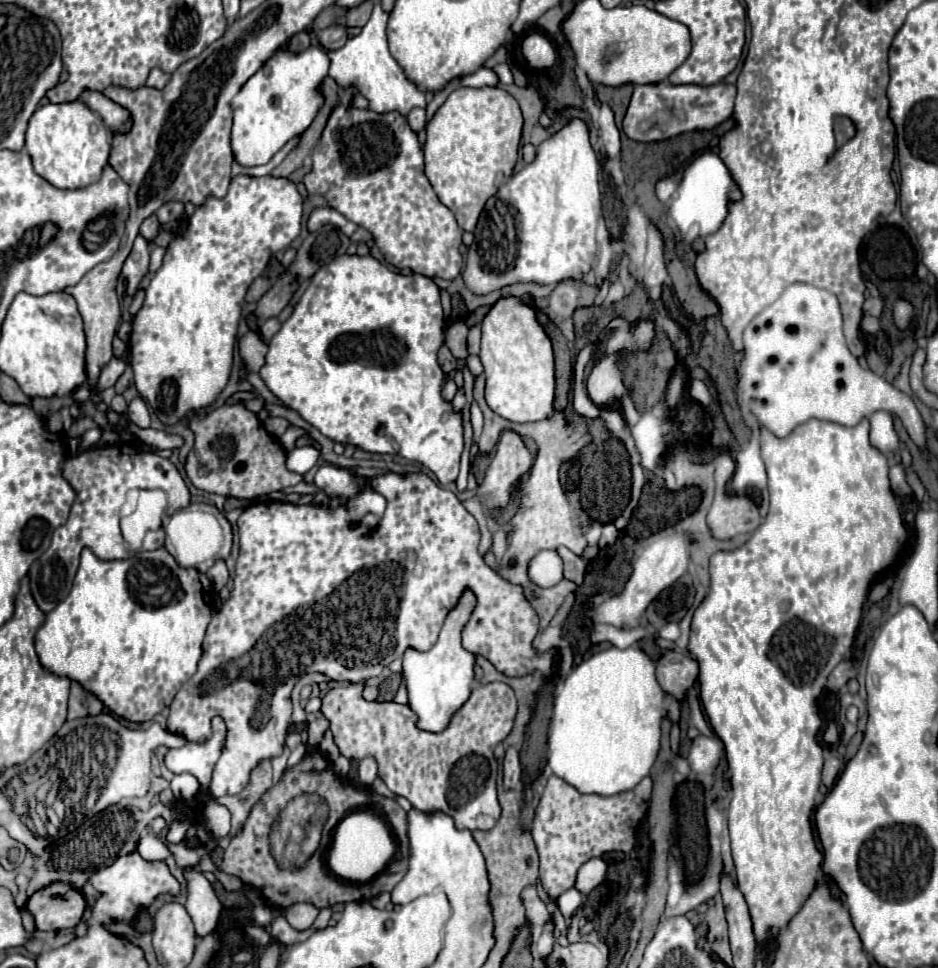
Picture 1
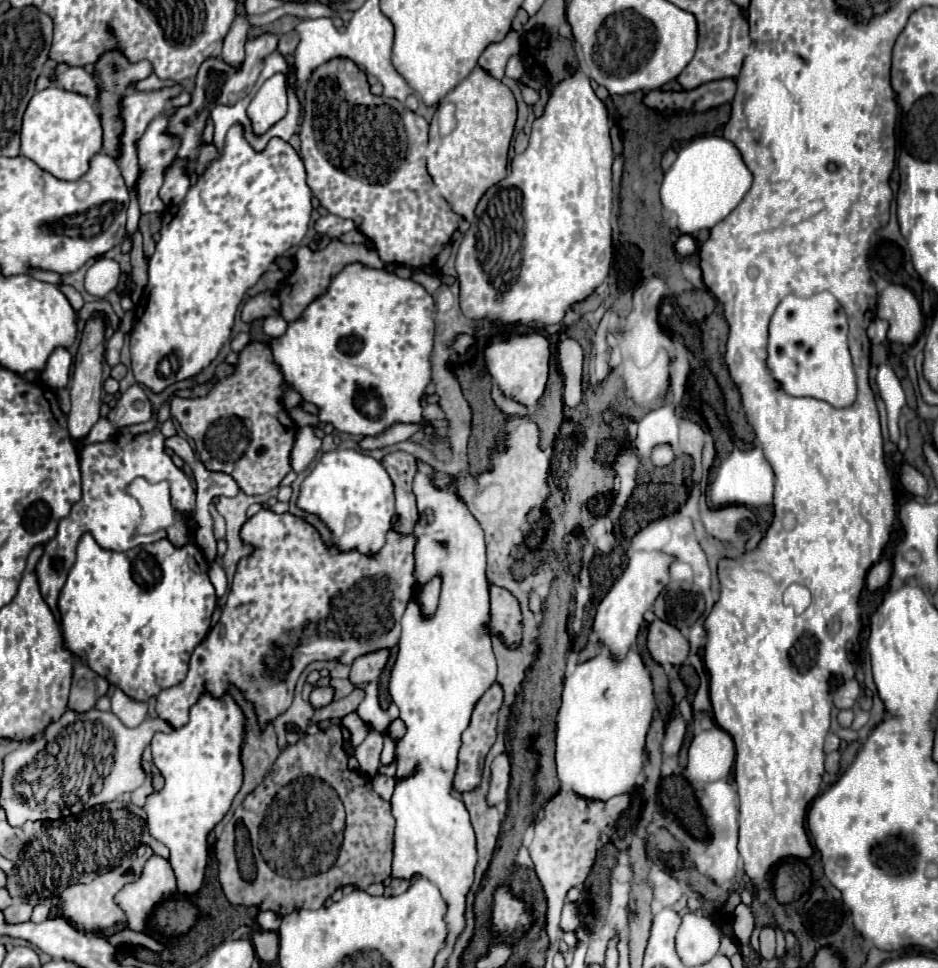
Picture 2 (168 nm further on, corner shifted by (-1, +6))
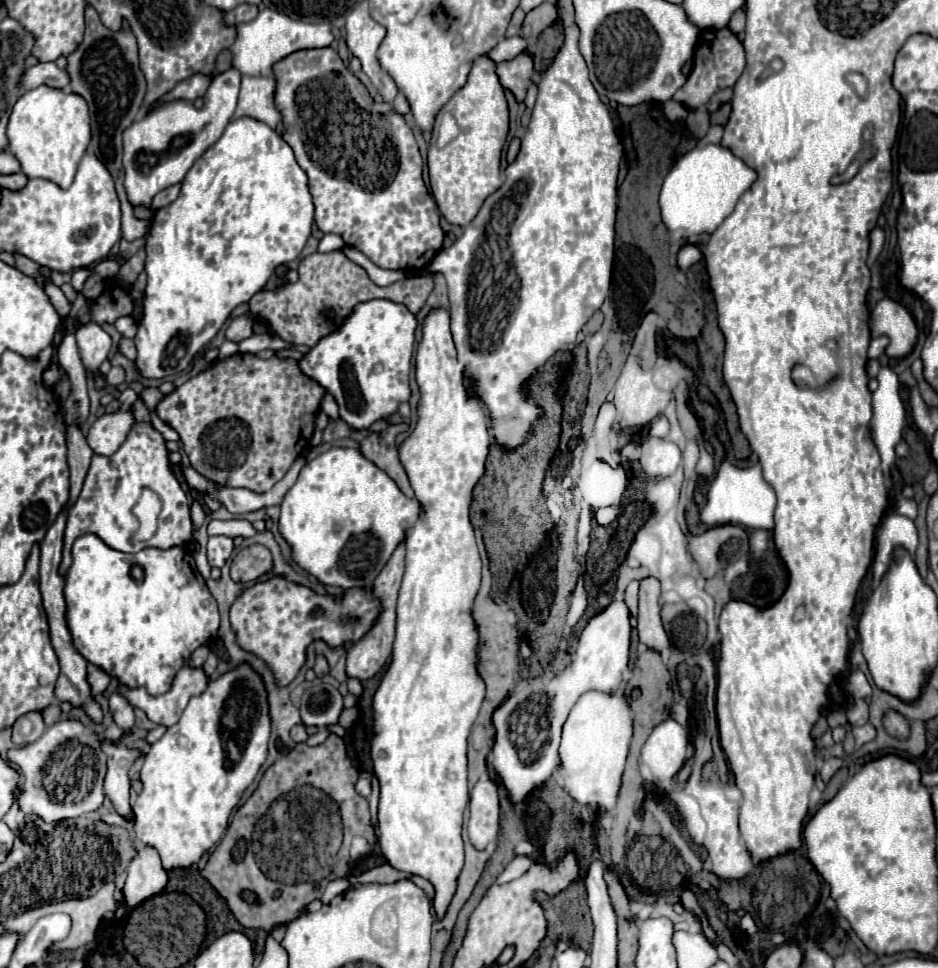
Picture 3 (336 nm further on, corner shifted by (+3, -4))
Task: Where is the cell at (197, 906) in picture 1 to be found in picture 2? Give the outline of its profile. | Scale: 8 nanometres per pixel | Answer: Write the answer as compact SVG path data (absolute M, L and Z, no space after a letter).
M203 693L199 701L191 707L189 723L173 729L171 733L155 733L151 741L153 763L165 779L161 791L151 793L145 799L147 827L151 837L169 847L169 863L177 877L177 889L181 893L195 895L203 885L203 875L207 867L207 835L215 829L215 825L225 817L231 807L233 797L239 793L243 783L243 765L241 765L241 749L245 739L245 715L237 701L223 693L221 697L213 697L211 693Z

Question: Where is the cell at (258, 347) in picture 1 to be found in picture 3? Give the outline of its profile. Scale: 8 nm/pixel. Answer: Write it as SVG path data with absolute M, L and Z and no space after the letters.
M237 353L229 359L213 363L207 371L203 371L195 379L189 379L185 385L163 397L155 413L167 425L175 427L189 463L203 477L225 487L245 487L255 493L267 493L277 481L285 477L299 453L309 447L315 415L319 411L323 393L323 387L307 379L293 359L261 359L251 353Z

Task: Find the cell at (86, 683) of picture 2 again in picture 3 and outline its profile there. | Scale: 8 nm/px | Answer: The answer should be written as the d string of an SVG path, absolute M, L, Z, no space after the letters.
M87 665L87 683L91 685L91 697L101 695L109 685L109 675L95 665Z

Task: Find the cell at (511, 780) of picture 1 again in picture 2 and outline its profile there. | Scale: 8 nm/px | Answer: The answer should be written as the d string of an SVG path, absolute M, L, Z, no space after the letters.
M505 753L493 759L491 763L491 781L489 781L489 791L487 791L487 805L499 805L501 801L507 799L507 787L509 787L509 759Z

